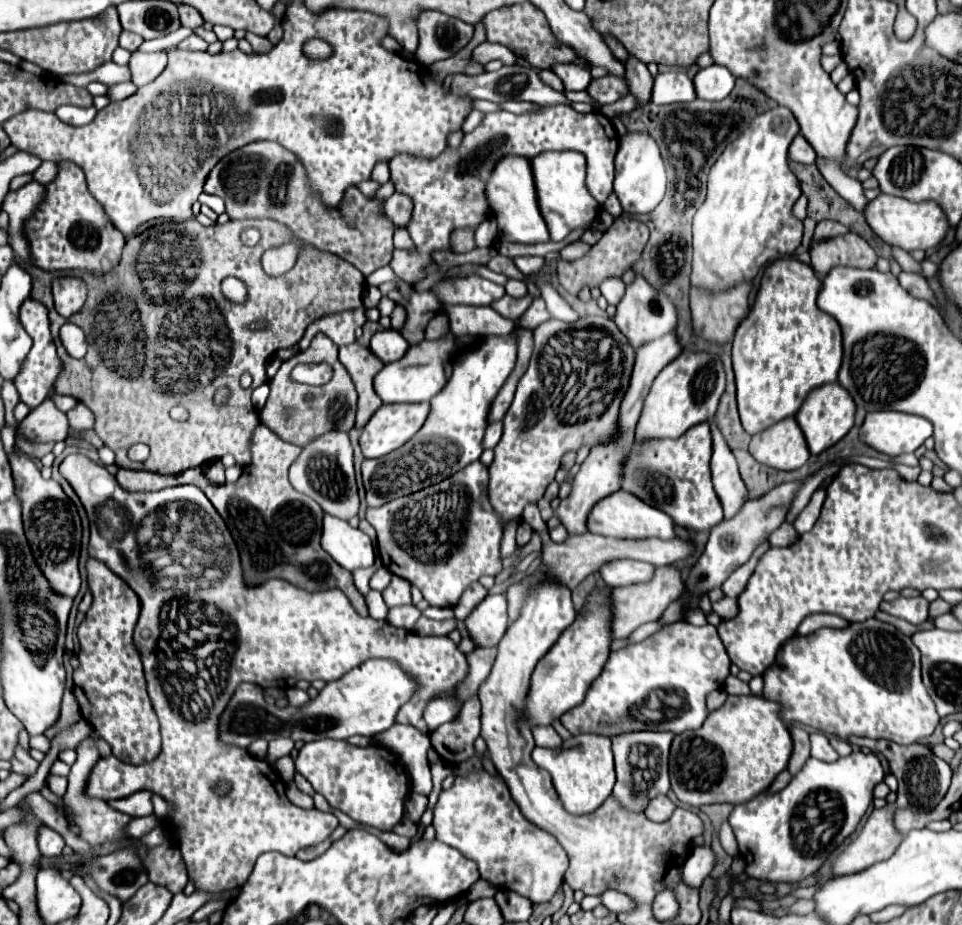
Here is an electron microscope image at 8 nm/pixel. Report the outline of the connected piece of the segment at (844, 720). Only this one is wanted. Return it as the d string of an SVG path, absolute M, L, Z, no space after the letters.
M868 618L866 622L848 624L842 630L822 628L808 636L790 638L776 656L776 662L762 674L764 698L782 704L782 720L802 722L824 734L838 738L864 736L884 738L896 744L916 744L930 736L940 722L940 716L922 684L920 676L920 652L912 638L902 634L892 624Z

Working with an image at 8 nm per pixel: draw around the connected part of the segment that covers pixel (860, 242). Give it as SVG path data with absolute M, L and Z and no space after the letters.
M854 232L830 240L814 240L810 246L810 258L812 268L820 276L826 276L834 266L874 268L876 264L876 252L862 236Z

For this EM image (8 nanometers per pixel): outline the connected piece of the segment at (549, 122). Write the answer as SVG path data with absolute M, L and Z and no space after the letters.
M562 104L560 106L540 106L538 110L526 112L526 114L512 114L512 112L504 112L504 110L488 112L488 114L484 114L482 122L470 134L464 134L464 140L458 148L446 148L436 158L422 158L422 156L410 156L410 154L394 156L390 160L390 174L396 184L396 190L412 196L412 200L414 200L414 212L412 212L412 218L408 224L408 232L410 232L410 238L414 240L414 248L412 250L398 250L398 248L394 250L390 266L396 272L396 276L408 284L416 284L416 282L424 280L426 270L434 264L432 254L436 250L450 252L450 234L454 230L478 228L484 220L488 220L492 216L492 210L490 210L488 198L486 198L486 182L488 182L492 170L496 168L498 160L502 160L504 156L510 156L510 154L530 160L530 156L538 156L538 154L550 152L550 150L578 150L578 152L582 152L588 160L590 194L596 196L596 200L600 204L604 204L604 200L612 192L614 156L618 152L618 134L616 134L612 120L606 118L602 112L580 114L580 112L572 110L570 106L562 106Z

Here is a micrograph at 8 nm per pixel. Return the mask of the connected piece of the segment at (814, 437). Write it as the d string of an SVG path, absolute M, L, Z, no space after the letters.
M834 382L810 392L810 398L806 398L806 404L802 404L802 410L796 412L796 422L804 432L810 452L820 454L848 434L848 430L854 426L854 414L856 414L856 404L852 396L838 382Z

